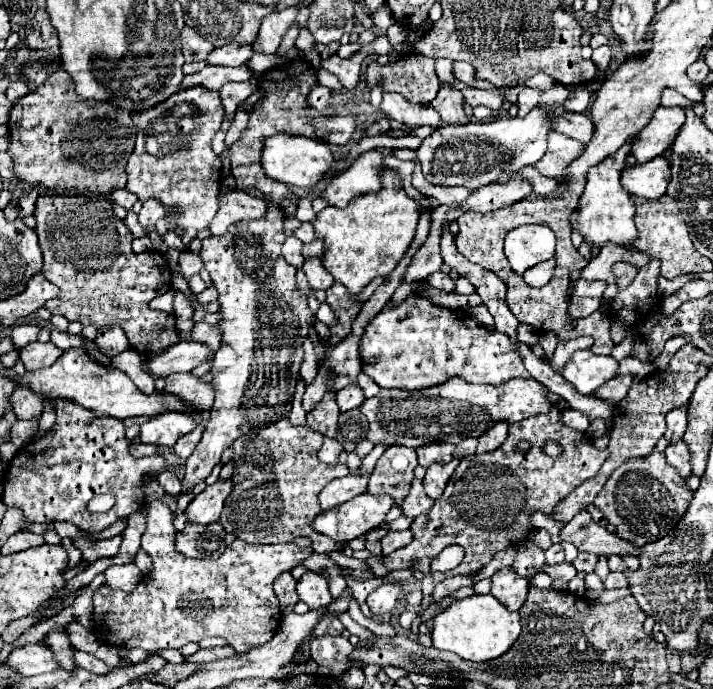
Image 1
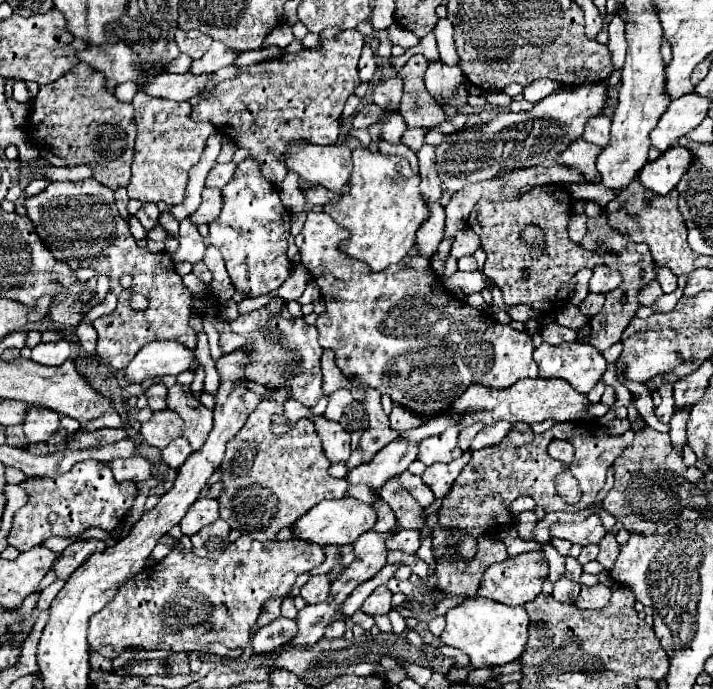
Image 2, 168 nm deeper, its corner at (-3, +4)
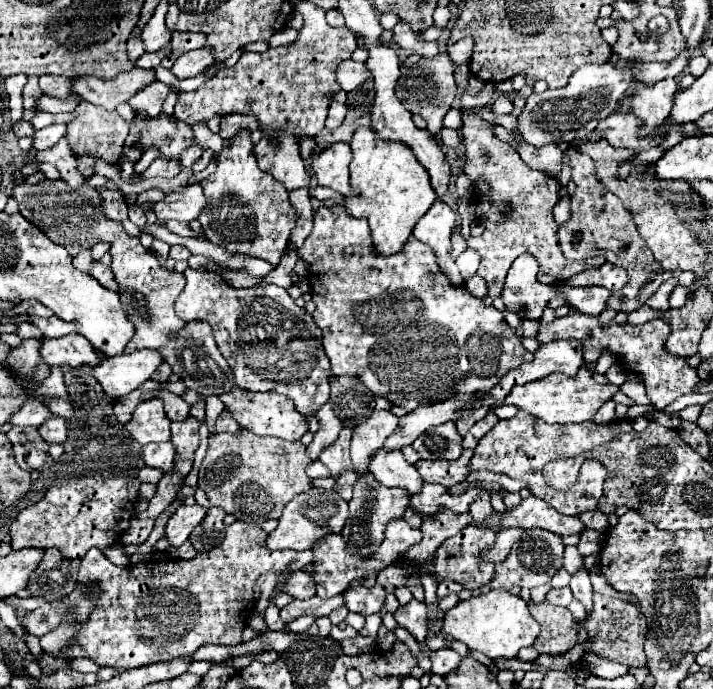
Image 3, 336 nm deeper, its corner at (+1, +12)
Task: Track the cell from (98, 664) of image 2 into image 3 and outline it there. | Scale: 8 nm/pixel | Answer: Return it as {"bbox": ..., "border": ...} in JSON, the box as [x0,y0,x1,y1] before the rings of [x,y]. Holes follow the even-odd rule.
{"bbox":[70,658,98,672],"border":[[[86,658],[72,660],[72,662],[70,662],[70,668],[78,670],[78,672],[98,672],[98,666],[96,666],[92,660],[86,660]]]}

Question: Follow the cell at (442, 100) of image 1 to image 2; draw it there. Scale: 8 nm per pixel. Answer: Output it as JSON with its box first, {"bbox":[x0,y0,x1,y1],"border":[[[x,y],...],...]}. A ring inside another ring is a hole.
{"bbox":[426,62,466,100],"border":[[[430,62],[430,68],[426,70],[426,88],[436,100],[448,100],[452,98],[460,84],[466,82],[460,66],[446,66],[442,62]]]}

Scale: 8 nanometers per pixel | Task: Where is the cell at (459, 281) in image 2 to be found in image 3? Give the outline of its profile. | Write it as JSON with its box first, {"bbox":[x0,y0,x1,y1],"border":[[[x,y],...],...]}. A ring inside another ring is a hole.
{"bbox":[464,276,488,298],"border":[[[480,276],[468,278],[468,280],[464,282],[464,286],[466,286],[468,292],[470,292],[472,296],[476,296],[476,298],[486,298],[486,296],[488,296],[488,286],[486,286],[486,282],[484,282]]]}

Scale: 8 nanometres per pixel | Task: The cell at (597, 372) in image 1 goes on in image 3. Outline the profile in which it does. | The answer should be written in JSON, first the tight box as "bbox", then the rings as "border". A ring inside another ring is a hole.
{"bbox":[468,340,584,414],"border":[[[554,340],[550,344],[542,344],[540,350],[534,354],[532,362],[526,362],[520,368],[502,376],[502,380],[488,392],[488,396],[478,400],[478,404],[468,414],[478,410],[482,404],[486,406],[500,404],[510,394],[514,384],[528,384],[546,378],[554,372],[574,376],[582,364],[584,364],[582,344],[578,344],[578,340]]]}

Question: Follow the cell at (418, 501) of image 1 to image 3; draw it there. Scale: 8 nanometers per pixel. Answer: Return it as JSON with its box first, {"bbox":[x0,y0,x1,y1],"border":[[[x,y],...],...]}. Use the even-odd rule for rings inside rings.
{"bbox":[370,450,424,494],"border":[[[384,450],[372,454],[370,458],[370,472],[378,478],[378,482],[386,486],[400,486],[410,490],[410,494],[420,492],[424,480],[416,472],[412,464],[408,464],[400,450]]]}

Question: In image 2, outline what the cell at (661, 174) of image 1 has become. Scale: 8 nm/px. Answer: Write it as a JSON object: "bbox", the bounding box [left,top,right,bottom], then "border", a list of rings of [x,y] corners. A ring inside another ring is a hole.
{"bbox":[638,146,690,194],"border":[[[682,146],[668,148],[660,158],[648,162],[638,172],[638,182],[656,194],[668,194],[676,188],[682,172],[686,172],[686,168],[690,166],[690,160],[690,150]]]}

